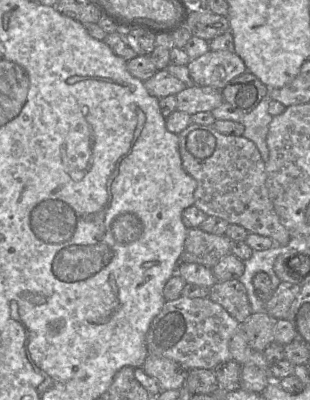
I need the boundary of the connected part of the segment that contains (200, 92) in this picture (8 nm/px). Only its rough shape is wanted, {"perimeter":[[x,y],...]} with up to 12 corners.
{"perimeter":[[188,84],[177,110],[193,115],[224,102],[221,90]]}

